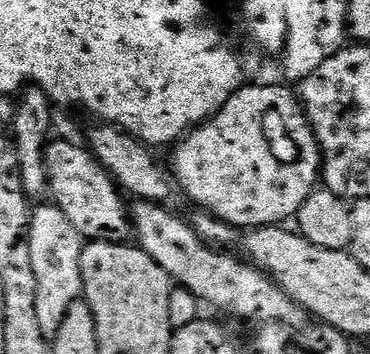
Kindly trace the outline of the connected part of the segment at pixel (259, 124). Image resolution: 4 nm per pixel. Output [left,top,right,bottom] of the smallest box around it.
[170,83,325,225]

